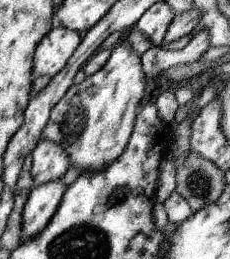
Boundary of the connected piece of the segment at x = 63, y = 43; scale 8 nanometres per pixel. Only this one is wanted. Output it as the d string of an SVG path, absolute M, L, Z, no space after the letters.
M60 26L50 30L46 34L44 40L37 46L37 56L35 57L35 77L48 76L53 77L58 71L61 71L69 62L69 58L76 52L78 45L80 45L80 33L78 31Z

